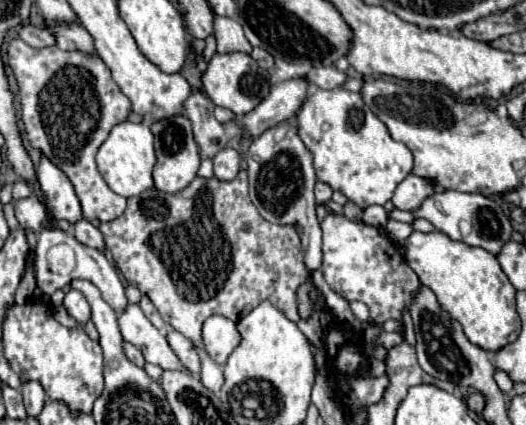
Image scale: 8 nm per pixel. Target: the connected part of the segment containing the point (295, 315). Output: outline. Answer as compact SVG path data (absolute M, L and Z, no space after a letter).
M239 171L233 181L219 181L215 177L195 177L181 193L161 193L155 187L141 195L127 199L127 209L121 217L99 225L105 245L111 251L125 281L145 293L163 321L183 333L191 343L203 349L201 327L207 317L223 315L239 321L249 315L261 301L277 305L291 321L299 321L297 289L309 279L303 263L303 249L293 227L273 225L265 221L247 193L247 171Z

